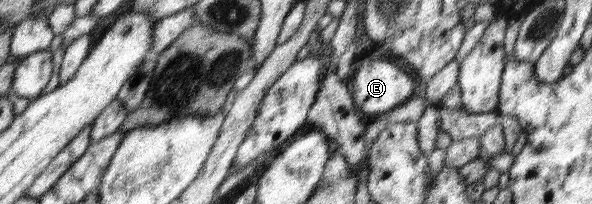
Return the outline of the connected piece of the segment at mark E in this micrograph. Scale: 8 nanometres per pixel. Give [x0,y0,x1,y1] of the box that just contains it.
[352,56,414,117]

